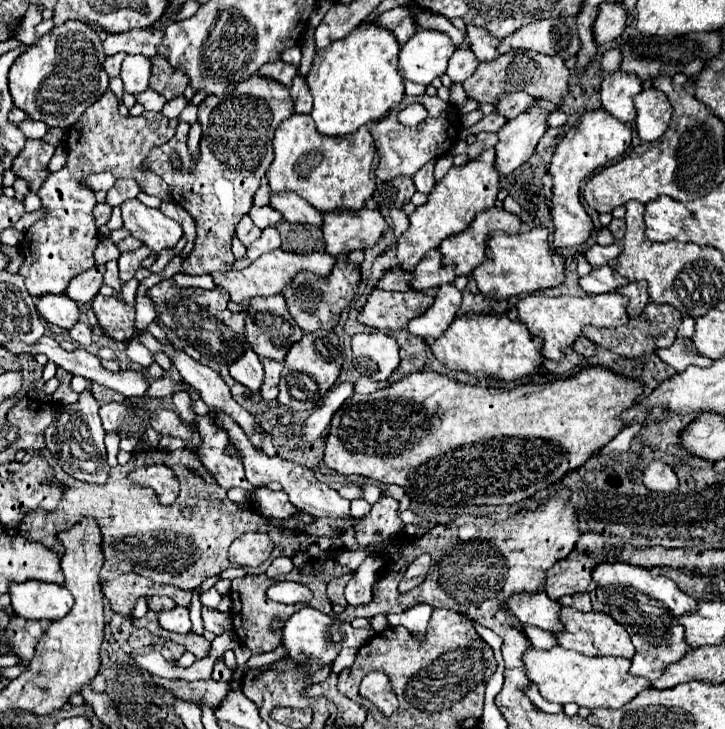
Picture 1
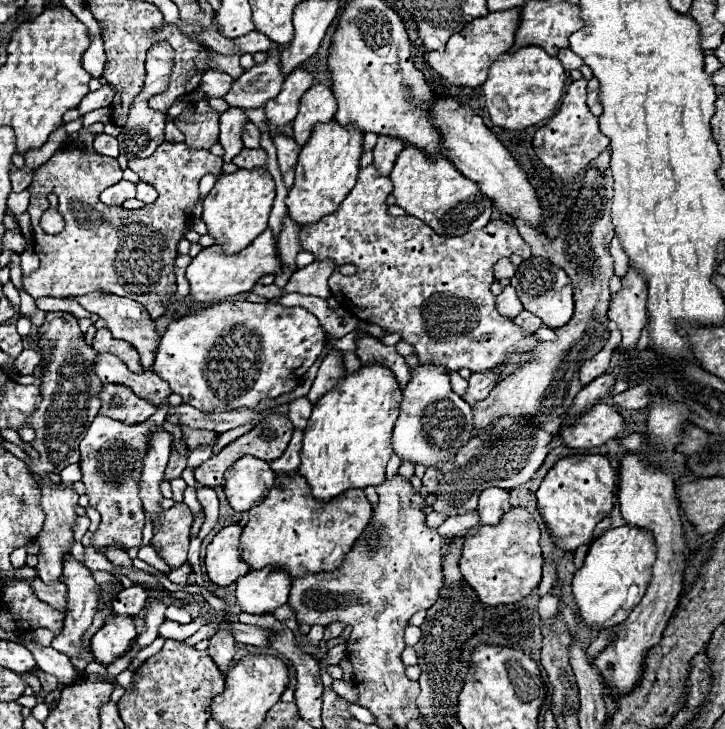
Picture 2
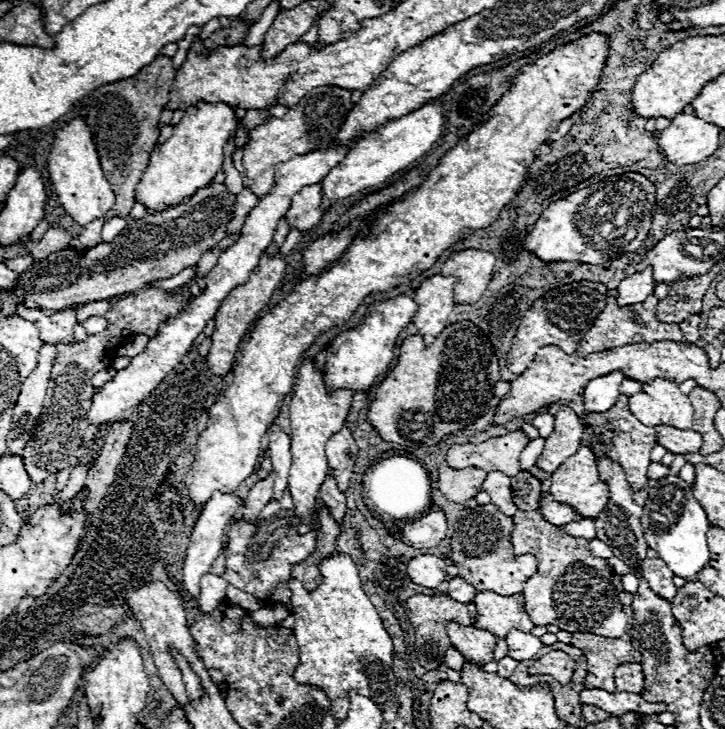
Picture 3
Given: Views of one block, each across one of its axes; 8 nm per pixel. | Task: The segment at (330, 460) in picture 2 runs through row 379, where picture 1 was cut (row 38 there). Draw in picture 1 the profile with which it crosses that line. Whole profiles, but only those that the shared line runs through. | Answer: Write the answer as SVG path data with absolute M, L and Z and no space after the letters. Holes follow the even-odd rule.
M368 24L358 26L346 38L316 52L306 82L314 96L314 110L310 116L320 134L352 134L360 126L382 120L396 104L400 104L404 96L404 80L396 68L398 50L400 46L388 30Z

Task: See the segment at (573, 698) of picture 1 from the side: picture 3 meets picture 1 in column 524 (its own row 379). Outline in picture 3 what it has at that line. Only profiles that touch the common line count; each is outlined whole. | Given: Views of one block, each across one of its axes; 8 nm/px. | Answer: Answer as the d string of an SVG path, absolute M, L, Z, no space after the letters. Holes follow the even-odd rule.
M656 378L648 384L642 386L642 390L634 396L630 396L630 408L632 414L636 414L636 418L642 424L672 424L674 428L692 428L692 418L694 418L694 406L690 402L690 398L686 394L680 392L678 382L674 380L666 380L666 378Z

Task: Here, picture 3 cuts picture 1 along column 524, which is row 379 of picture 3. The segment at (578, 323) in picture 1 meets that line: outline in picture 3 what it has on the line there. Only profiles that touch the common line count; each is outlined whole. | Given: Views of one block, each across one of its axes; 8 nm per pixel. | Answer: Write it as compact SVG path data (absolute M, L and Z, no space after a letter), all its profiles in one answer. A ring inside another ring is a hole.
M304 358L298 374L296 374L296 384L292 390L292 402L290 402L290 426L292 426L292 466L290 466L290 494L292 500L296 504L296 514L300 516L300 526L298 526L298 534L306 534L310 530L312 524L312 514L316 510L316 498L318 498L318 490L320 484L324 482L324 476L328 472L328 460L326 460L326 452L324 446L328 442L328 438L332 434L336 434L348 416L350 410L350 402L354 392L352 390L334 390L332 394L328 394L326 390L326 382L324 382L324 370L316 368L312 358Z

